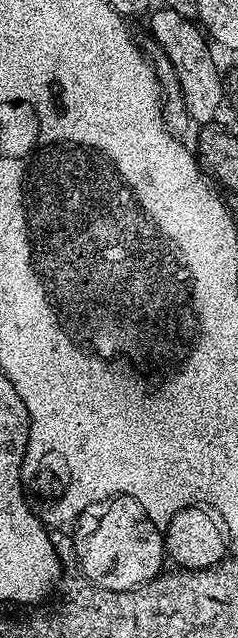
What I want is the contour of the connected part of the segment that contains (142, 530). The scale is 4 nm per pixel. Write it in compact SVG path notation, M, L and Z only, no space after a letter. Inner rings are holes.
M117 495L98 502L71 522L75 534L99 533L98 537L84 537L75 543L78 563L86 567L90 574L89 582L93 586L102 587L106 591L134 591L157 579L163 570L162 559L164 561L167 558L163 536L169 523L155 521L140 501L127 495Z

